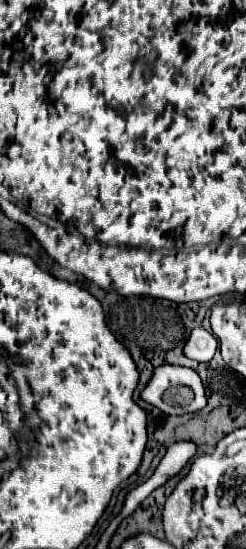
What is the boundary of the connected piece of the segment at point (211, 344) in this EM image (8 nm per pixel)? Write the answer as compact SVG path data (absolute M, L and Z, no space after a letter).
M195 328L185 344L185 356L197 362L209 362L217 350L217 340L203 328Z

